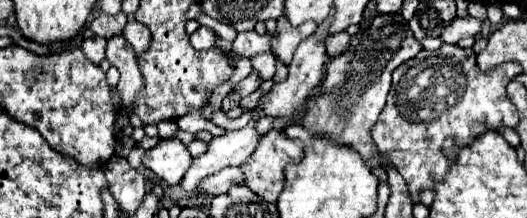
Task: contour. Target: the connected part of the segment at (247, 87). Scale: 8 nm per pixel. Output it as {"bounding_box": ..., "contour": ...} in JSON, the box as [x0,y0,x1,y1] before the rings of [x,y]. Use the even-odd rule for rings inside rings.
{"bounding_box":[232,71,262,97],"contour":[[[252,71],[246,79],[242,79],[238,85],[234,85],[232,93],[238,93],[240,97],[248,97],[248,95],[252,95],[260,87],[260,83],[262,83],[260,75],[256,71]]]}

